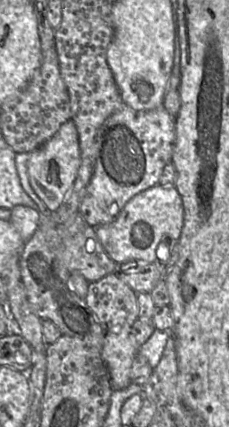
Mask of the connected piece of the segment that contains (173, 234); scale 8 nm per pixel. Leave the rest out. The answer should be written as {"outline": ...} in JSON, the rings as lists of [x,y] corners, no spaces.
{"outline":[[[156,184],[132,197],[113,222],[95,228],[103,248],[116,263],[154,263],[161,241],[178,241],[184,224],[184,208],[176,187]]]}

